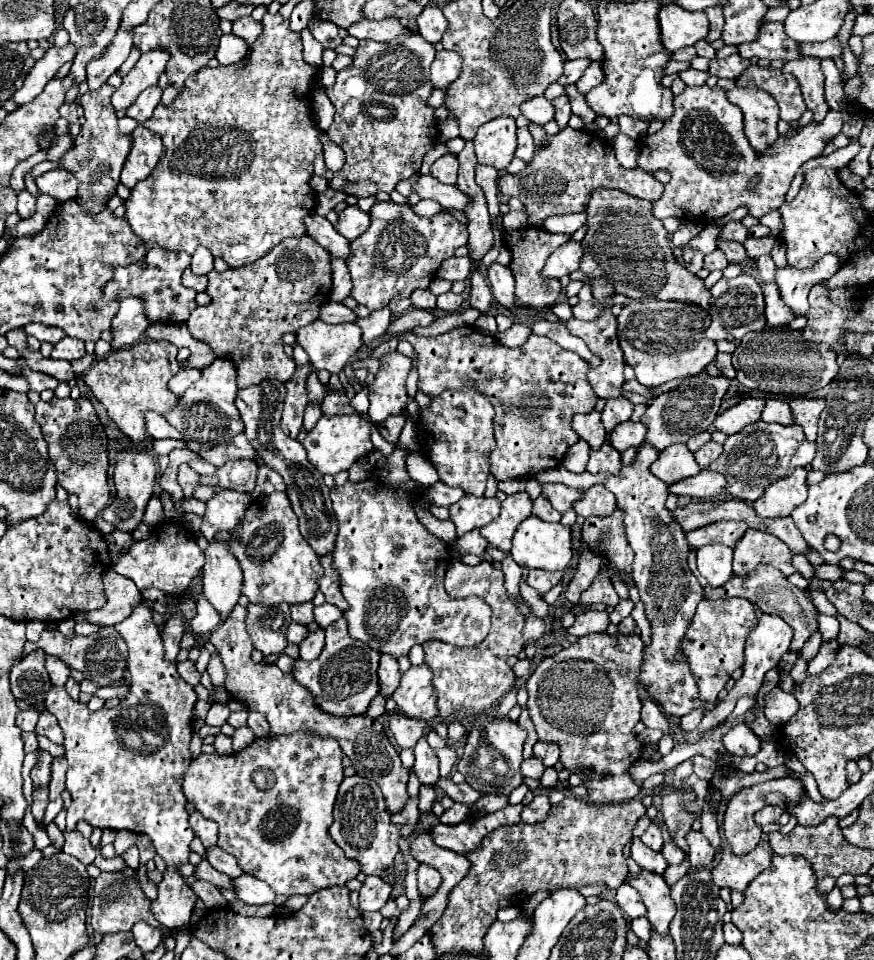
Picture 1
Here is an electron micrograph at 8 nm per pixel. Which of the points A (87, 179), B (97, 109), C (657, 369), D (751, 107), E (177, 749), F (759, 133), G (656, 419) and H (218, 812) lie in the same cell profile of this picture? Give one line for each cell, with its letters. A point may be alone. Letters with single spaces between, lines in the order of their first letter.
A B
C
D F
E
G
H

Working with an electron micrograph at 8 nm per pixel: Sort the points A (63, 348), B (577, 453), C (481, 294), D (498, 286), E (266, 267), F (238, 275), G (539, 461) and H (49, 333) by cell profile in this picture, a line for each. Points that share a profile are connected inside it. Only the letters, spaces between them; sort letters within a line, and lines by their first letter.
A
B
C
D
E F
G
H

